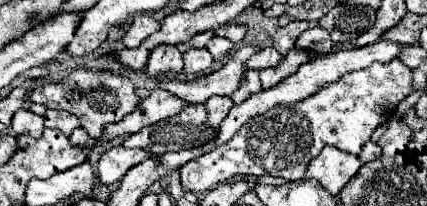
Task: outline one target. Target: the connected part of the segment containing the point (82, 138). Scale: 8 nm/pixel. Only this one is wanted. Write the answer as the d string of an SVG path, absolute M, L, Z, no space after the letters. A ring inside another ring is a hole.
M79 127L79 129L75 129L75 131L71 133L71 143L75 143L75 145L93 145L95 139L89 137L83 127Z

